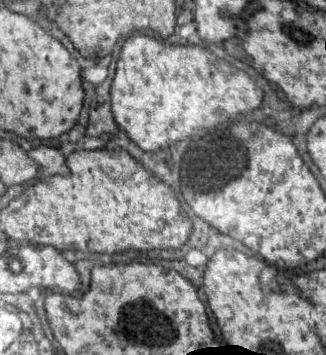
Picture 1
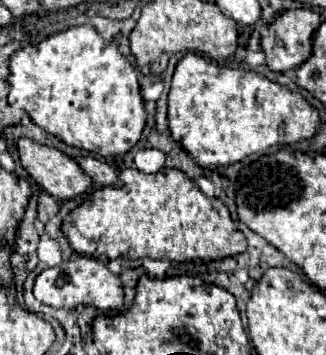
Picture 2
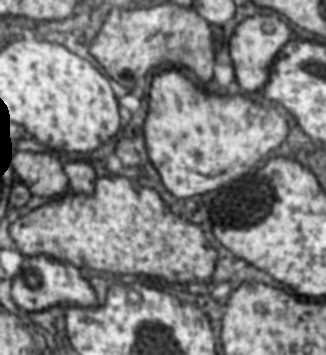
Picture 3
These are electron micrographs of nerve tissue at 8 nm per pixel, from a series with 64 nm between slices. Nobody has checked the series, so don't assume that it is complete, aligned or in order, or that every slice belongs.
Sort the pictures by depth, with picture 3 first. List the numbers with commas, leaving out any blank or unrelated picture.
3, 1, 2

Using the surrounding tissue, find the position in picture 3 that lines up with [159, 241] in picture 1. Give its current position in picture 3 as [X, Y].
[181, 273]

